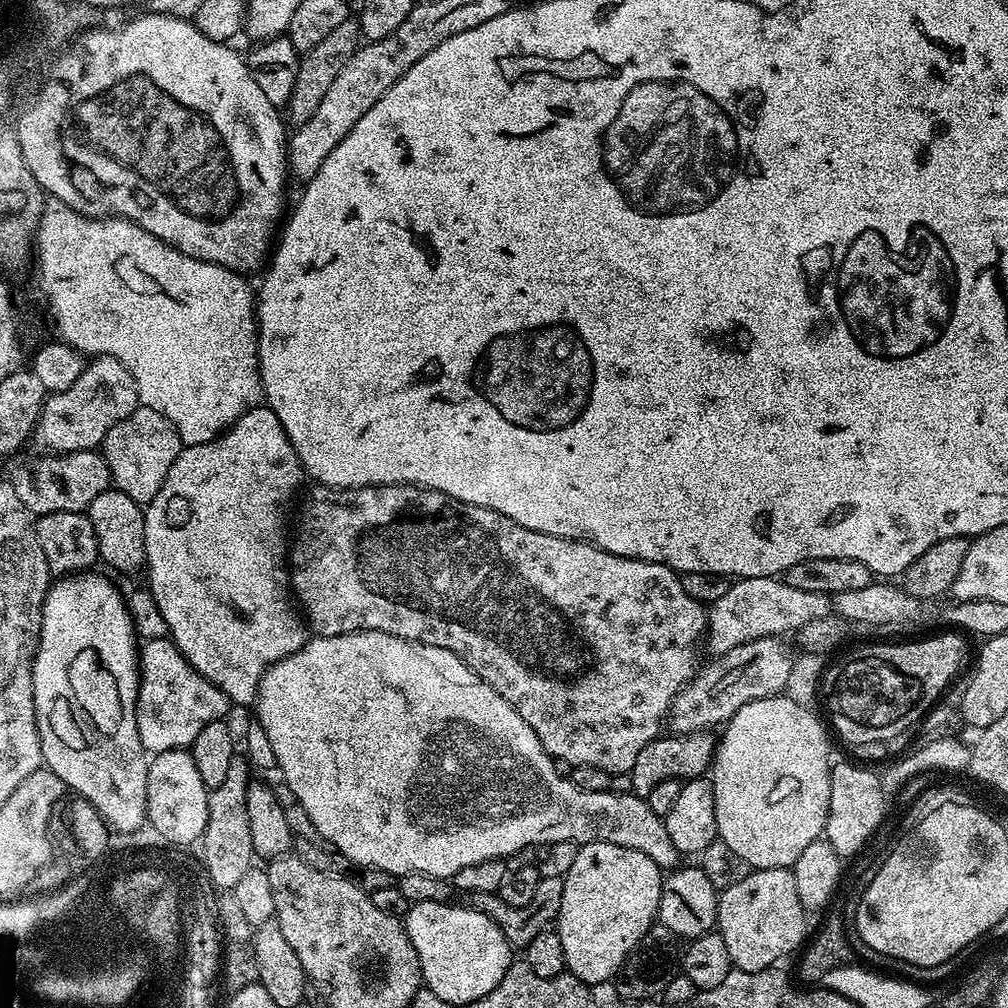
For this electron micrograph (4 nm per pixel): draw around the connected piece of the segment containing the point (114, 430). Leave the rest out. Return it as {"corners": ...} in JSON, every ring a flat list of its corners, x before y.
{"corners":[[137,406,122,422,110,426,102,445,102,455,112,475,112,484,119,492,134,498,134,502,147,506,162,490,162,482,166,474,170,474,170,466,174,466,174,458,178,458,181,450,180,435,174,426,158,410,150,410]]}

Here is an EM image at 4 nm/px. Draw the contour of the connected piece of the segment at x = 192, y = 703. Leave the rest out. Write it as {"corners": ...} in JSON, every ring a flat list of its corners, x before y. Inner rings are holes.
{"corners":[[171,639,146,640,138,652,140,666,140,689,136,699,138,734,145,751,150,754,169,751,170,746,188,746,202,726,227,717,230,701,218,686,214,686,185,658]]}

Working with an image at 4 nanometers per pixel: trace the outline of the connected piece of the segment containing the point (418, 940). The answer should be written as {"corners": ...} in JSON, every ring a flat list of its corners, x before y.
{"corners":[[418,902,409,907,403,922,418,954,427,991,453,1006,467,1006,490,994,514,962,514,949,499,926,486,913,473,908,459,908,456,902]]}

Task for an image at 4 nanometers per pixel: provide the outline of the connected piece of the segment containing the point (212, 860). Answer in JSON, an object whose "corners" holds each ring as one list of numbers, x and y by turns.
{"corners":[[243,758,230,762,226,778,208,794,208,821,202,837,204,858,202,865,207,876,217,889,230,890,254,867,254,853,250,842,250,818,246,818,246,790,250,783,248,764]]}

